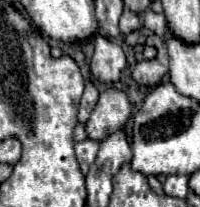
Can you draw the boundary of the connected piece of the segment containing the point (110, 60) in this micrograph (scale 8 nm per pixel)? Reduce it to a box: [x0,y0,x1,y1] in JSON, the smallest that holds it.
[91,34,125,82]

